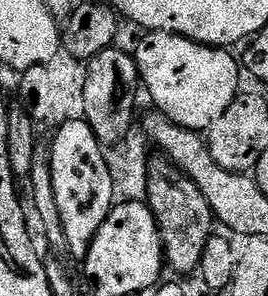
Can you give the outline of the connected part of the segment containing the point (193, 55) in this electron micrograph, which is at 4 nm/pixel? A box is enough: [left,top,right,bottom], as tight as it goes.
[134,32,242,132]

